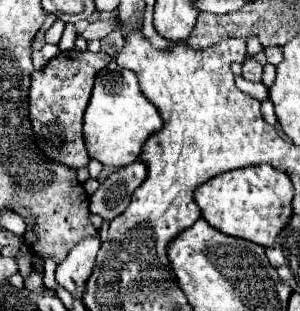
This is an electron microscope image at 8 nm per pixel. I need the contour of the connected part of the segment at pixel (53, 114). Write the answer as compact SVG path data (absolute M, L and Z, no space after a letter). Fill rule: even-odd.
M67 50L49 60L49 64L33 72L31 76L31 92L29 92L29 112L31 124L35 130L35 138L43 154L55 162L61 162L69 168L81 168L89 164L89 154L83 142L83 112L89 104L91 88L99 70L103 70L111 62L107 52L79 52Z

